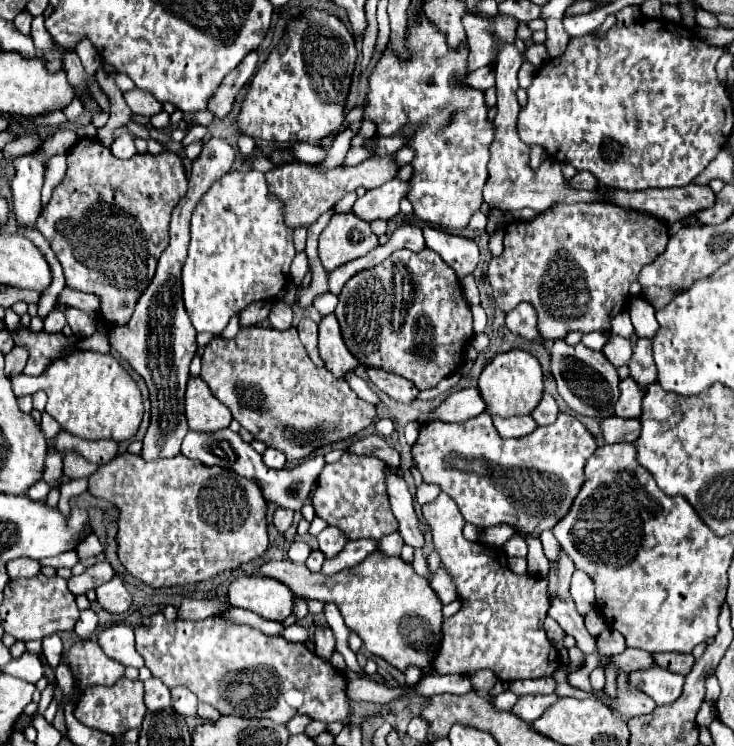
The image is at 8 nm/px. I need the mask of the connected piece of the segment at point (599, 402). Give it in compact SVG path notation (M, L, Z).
M554 340L552 352L550 352L550 370L558 384L558 392L564 398L564 402L578 414L590 416L590 418L606 418L614 414L614 402L618 400L618 372L616 368L606 360L602 352L586 348L580 344L566 344L566 340Z

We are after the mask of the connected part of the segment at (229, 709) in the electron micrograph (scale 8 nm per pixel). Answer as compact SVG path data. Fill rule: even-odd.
M162 612L150 616L150 624L138 624L134 628L138 654L144 658L152 676L158 676L168 688L186 686L190 688L200 702L214 706L224 716L242 716L242 718L270 718L276 724L286 724L298 714L308 714L314 720L326 724L336 720L348 720L350 704L346 696L346 680L340 670L330 662L322 660L310 652L304 644L294 644L282 636L268 636L256 628L230 622L222 616L212 616L204 620L166 620Z

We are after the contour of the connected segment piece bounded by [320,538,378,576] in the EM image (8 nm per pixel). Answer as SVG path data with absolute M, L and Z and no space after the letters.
M364 538L364 540L350 540L342 554L338 554L336 558L332 560L326 560L322 570L326 576L334 576L338 574L340 570L344 568L350 568L350 566L356 566L358 562L362 562L366 558L366 554L372 554L378 550L378 540L370 540L370 538Z

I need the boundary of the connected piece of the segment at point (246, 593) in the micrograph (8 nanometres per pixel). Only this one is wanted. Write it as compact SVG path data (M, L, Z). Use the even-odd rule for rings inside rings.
M240 576L228 588L228 602L266 620L282 622L292 614L294 594L282 582L264 576Z

